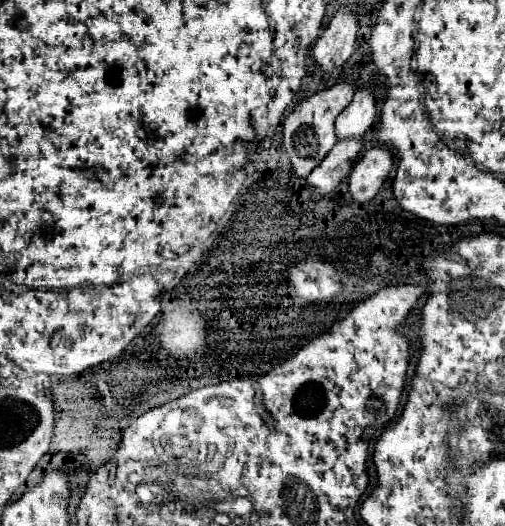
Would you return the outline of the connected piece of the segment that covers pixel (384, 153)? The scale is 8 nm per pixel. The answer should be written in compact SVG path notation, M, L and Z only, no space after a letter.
M375 146L365 150L365 154L357 160L349 176L349 192L353 200L357 202L371 200L387 180L393 168L393 162L395 162L395 156L385 146Z

